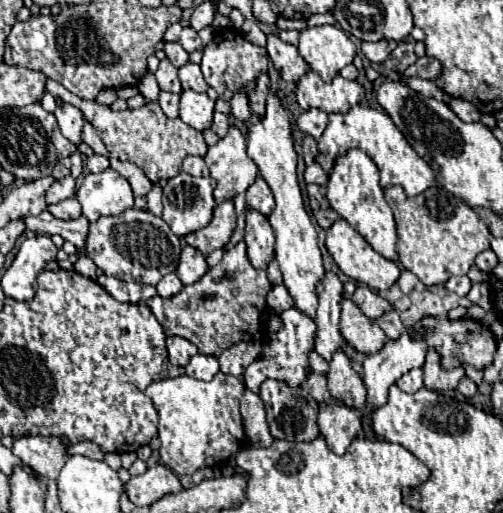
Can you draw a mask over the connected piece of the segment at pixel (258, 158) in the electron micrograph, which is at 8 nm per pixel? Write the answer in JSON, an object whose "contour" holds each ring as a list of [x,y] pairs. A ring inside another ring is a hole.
{"contour":[[[271,89],[267,95],[265,115],[259,117],[249,127],[247,155],[257,163],[261,177],[267,181],[267,185],[271,187],[271,191],[275,195],[277,205],[275,205],[273,213],[269,215],[269,223],[277,235],[275,259],[279,261],[279,269],[283,273],[283,285],[289,289],[289,293],[295,301],[295,307],[301,313],[315,317],[315,309],[317,309],[315,285],[325,275],[325,267],[323,267],[321,251],[317,245],[317,233],[305,211],[303,195],[301,195],[299,181],[297,181],[297,153],[295,153],[293,137],[291,137],[289,113],[275,89]]]}

